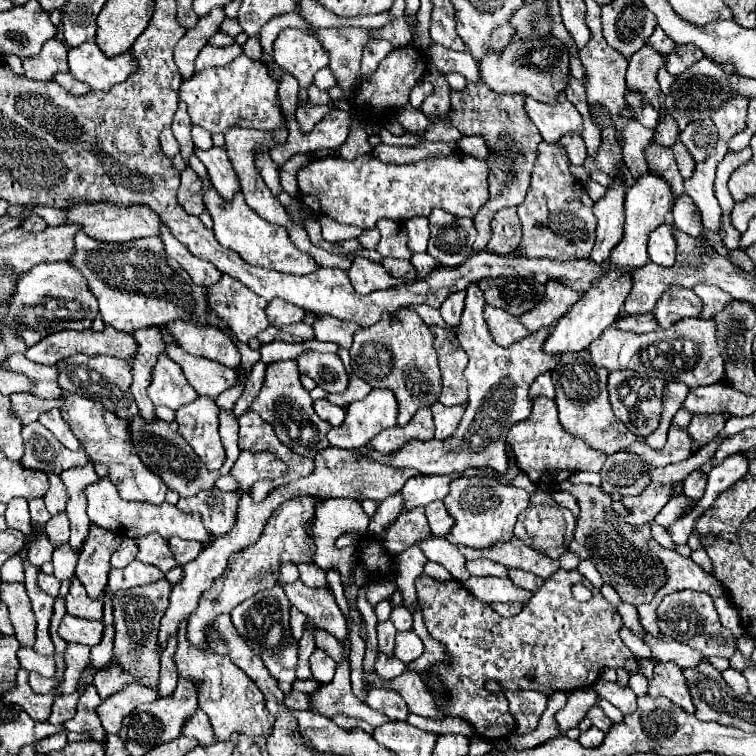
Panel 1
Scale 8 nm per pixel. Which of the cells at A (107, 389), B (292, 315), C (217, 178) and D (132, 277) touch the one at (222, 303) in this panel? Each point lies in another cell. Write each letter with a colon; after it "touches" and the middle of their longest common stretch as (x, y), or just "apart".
A: apart
B: touches (265, 314)
C: apart
D: touches (207, 299)

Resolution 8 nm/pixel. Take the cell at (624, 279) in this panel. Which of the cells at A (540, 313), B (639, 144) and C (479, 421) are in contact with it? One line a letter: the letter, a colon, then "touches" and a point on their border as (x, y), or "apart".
A: touches (567, 311)
B: touches (642, 175)
C: touches (545, 342)

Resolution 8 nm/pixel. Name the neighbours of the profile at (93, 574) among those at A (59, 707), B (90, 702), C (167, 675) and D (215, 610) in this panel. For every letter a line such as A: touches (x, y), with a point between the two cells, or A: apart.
A: apart
B: apart
C: apart
D: apart

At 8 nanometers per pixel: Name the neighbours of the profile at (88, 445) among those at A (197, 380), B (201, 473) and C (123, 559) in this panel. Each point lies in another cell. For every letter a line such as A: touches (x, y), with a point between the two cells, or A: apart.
A: apart
B: touches (141, 459)
C: apart

